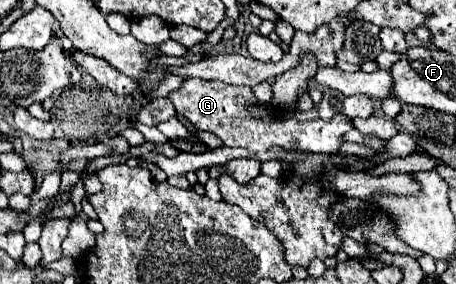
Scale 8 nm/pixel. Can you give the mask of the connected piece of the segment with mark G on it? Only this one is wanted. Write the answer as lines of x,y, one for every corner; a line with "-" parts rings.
192,77
190,81
184,81
184,85
170,93
170,101
174,103
176,111
192,121
196,129
212,131
216,133
224,145
228,147
244,147
248,151
266,151
272,145
280,145
284,149
298,149
298,151
310,151
310,153
336,153
342,147
342,137
354,127
350,117
336,115
332,121
306,121
298,123
296,119
280,121
280,117
272,111
266,119
254,119
246,113
248,105
258,103
250,87
236,87
226,85
222,81
202,81
198,77

